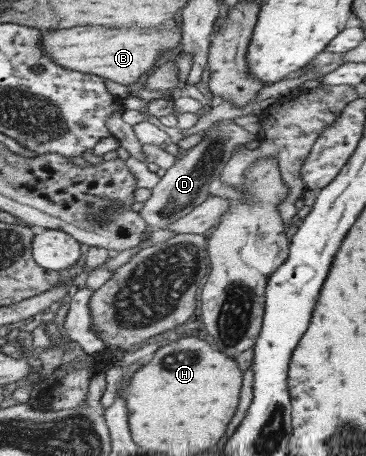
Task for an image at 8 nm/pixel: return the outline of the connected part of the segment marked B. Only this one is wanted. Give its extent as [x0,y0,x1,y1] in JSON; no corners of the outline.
[41,19,180,86]

